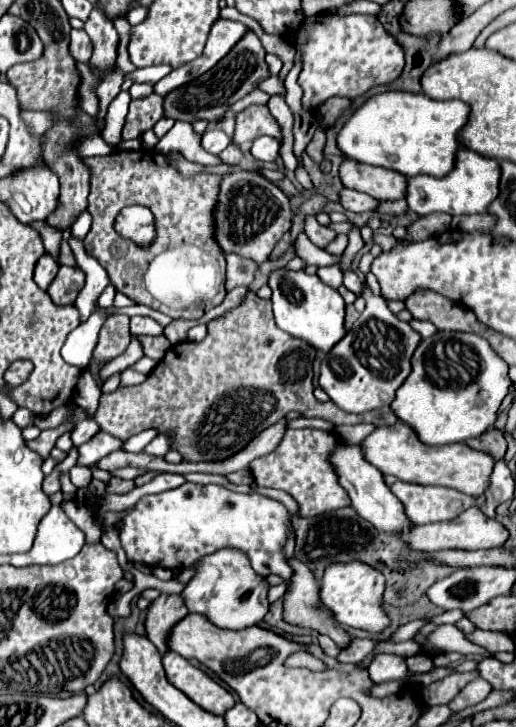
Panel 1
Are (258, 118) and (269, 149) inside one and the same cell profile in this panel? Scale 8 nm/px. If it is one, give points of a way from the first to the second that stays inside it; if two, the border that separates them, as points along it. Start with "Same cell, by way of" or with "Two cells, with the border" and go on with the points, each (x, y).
Two cells, with the border (247, 149), (250, 147), (251, 143), (257, 137), (263, 135), (273, 136), (274, 138), (277, 138), (279, 141), (281, 141)

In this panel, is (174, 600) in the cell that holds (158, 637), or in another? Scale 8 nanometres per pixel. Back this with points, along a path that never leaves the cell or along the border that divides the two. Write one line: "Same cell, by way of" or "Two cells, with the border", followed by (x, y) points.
Same cell, by way of (162, 627)

